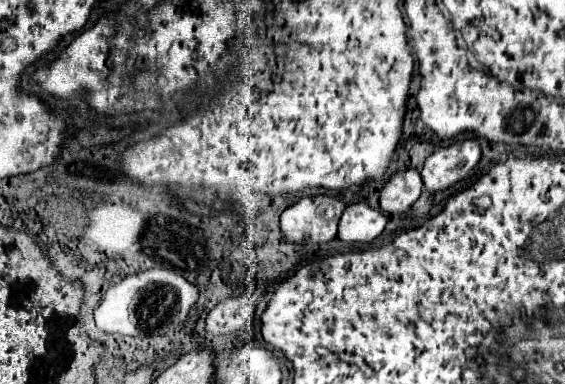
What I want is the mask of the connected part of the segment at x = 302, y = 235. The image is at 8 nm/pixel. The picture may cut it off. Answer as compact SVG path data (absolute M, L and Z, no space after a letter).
M306 196L280 216L280 230L288 244L324 244L336 238L344 202L332 196Z

